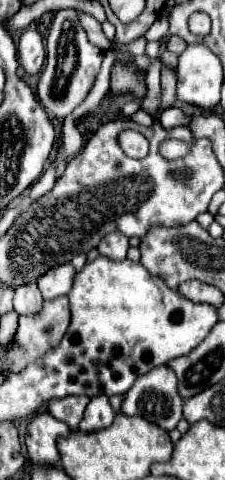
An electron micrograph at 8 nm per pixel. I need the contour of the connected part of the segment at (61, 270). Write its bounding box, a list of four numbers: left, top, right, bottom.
[37,263,75,299]

